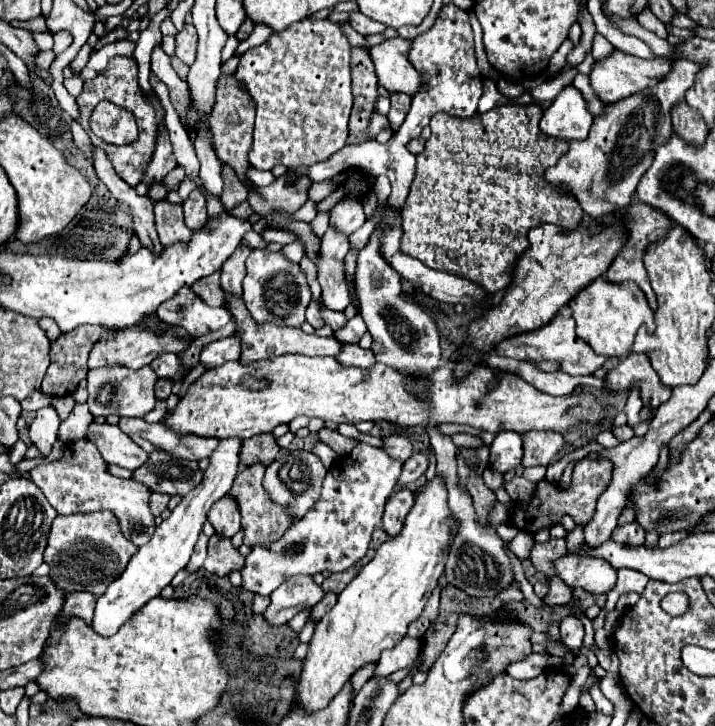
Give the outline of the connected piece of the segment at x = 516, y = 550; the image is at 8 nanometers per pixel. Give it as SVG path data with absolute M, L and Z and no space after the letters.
M518 532L516 538L508 544L508 548L512 550L512 554L520 560L526 560L530 558L530 552L532 552L532 546L534 546L534 538L526 536L524 532Z

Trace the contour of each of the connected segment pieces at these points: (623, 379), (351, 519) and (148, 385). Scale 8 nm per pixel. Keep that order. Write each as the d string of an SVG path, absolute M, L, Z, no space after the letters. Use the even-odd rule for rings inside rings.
M632 352L624 362L620 362L614 370L608 372L606 376L606 388L610 392L624 392L630 390L632 386L640 388L640 396L644 406L648 408L658 408L664 404L672 390L668 386L660 384L658 374L650 366L650 360L646 354L636 354Z
M358 442L356 450L328 470L316 506L308 510L304 518L294 522L280 540L270 544L270 548L252 548L250 556L246 558L246 566L242 568L242 588L268 596L290 576L312 576L324 570L344 572L356 564L368 550L372 532L382 520L384 504L394 492L400 470L400 460L390 458L382 448L372 448Z
M108 366L108 368L94 368L88 370L88 408L92 412L92 416L110 416L110 414L118 414L118 416L132 416L132 418L142 418L144 414L148 414L150 410L154 410L156 406L156 396L154 396L154 384L158 380L158 376L154 374L154 370L150 366L144 366L140 370L128 370L126 366ZM110 382L114 384L114 396L110 400L110 404L100 404L96 400L96 396L100 394L100 388Z

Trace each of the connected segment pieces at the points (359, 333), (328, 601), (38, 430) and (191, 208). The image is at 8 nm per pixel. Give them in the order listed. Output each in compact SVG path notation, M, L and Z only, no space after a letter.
M356 314L352 320L348 320L348 324L344 328L334 332L334 336L340 338L340 342L344 342L344 344L356 344L364 334L366 334L366 324L360 314Z
M324 594L324 598L310 608L310 620L318 622L334 604L336 604L336 594Z
M52 406L36 412L36 418L28 430L30 430L30 442L32 446L38 448L40 458L46 458L50 454L50 448L56 442L58 426L60 426L60 418Z
M196 188L196 190L192 190L188 194L188 198L182 204L182 210L184 210L184 222L186 222L186 226L190 230L198 230L198 228L202 228L206 224L206 220L208 220L206 198L200 192L200 188Z

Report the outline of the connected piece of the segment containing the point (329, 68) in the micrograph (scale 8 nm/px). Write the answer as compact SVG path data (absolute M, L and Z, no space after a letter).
M306 18L300 20L296 24L292 24L288 30L272 34L262 46L250 48L248 52L242 54L238 68L234 72L236 80L244 84L248 96L254 100L256 104L256 124L254 124L254 140L252 140L252 150L248 152L248 162L252 168L256 170L272 170L276 164L284 164L286 168L298 168L298 166L312 166L316 162L324 162L326 158L330 158L334 152L338 152L348 138L348 116L350 116L350 102L352 102L352 92L350 92L350 44L346 40L346 36L340 30L338 22L332 20L314 20L314 18Z

